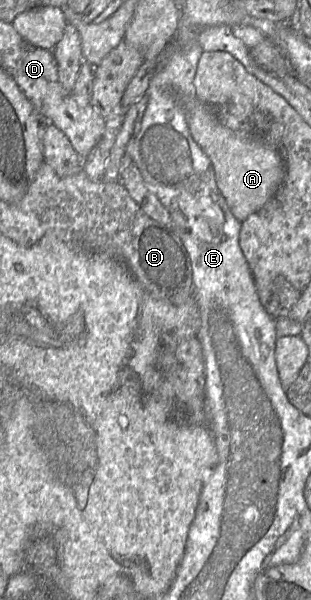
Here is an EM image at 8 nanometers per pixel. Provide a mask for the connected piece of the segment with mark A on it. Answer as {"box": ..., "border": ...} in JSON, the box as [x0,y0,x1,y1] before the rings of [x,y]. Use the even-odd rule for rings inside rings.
{"box":[183,97,285,222],"border":[[[196,97],[183,100],[190,133],[209,157],[216,185],[234,217],[243,222],[260,210],[277,192],[285,178],[285,164],[280,154],[248,133],[233,130],[219,120],[214,108]]]}

